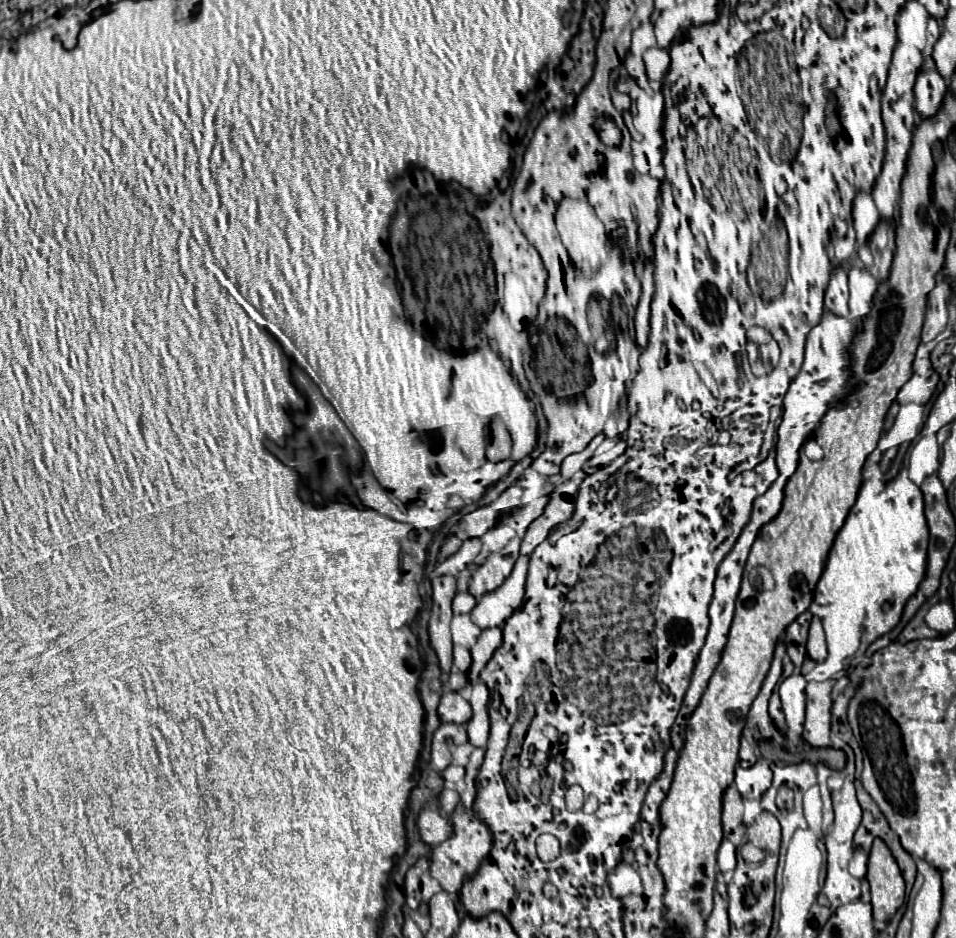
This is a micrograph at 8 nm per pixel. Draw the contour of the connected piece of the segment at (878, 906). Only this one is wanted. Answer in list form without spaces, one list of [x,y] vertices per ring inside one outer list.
[[[879,837],[873,841],[867,867],[873,917],[889,921],[905,901],[905,881],[893,853]]]

